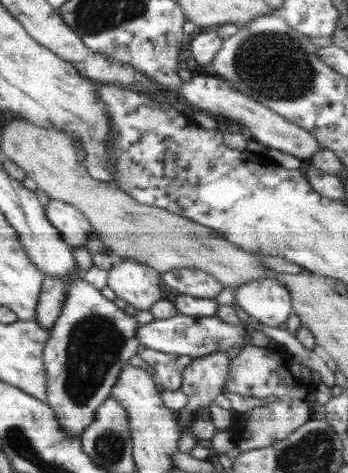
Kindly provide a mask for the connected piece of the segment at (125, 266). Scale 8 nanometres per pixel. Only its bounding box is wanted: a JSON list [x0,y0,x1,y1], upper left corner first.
[107,258,162,311]

